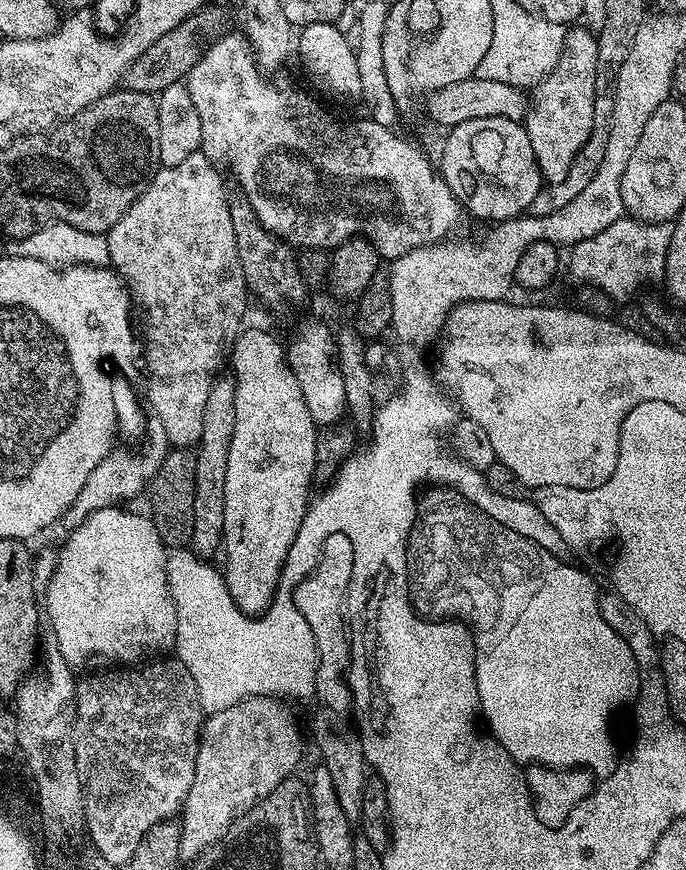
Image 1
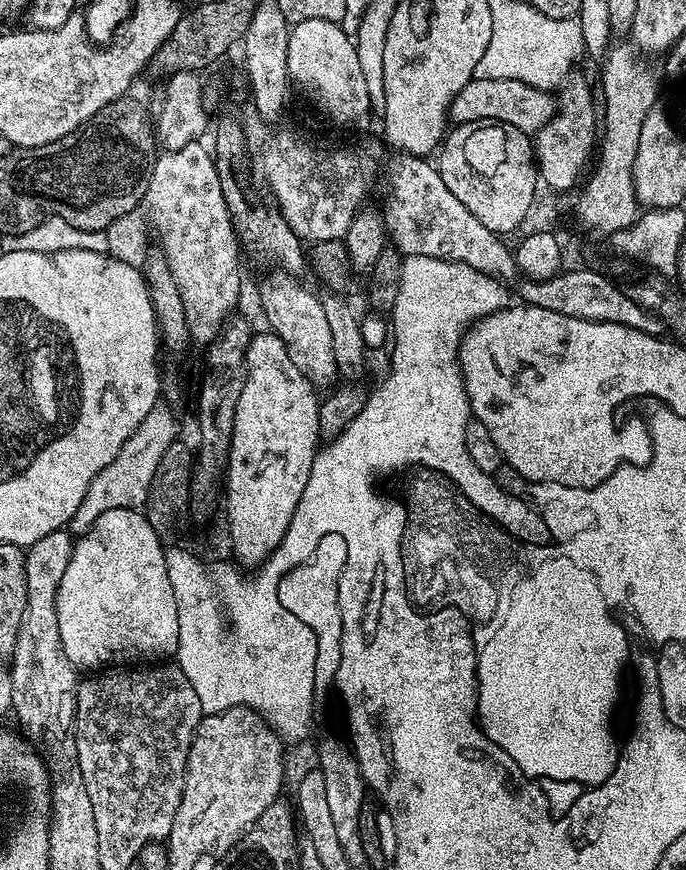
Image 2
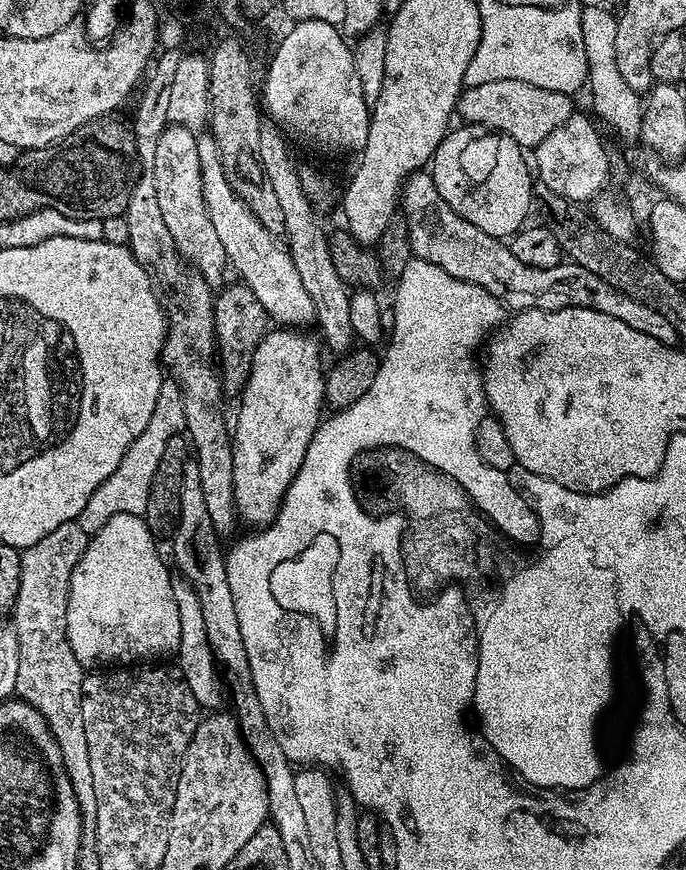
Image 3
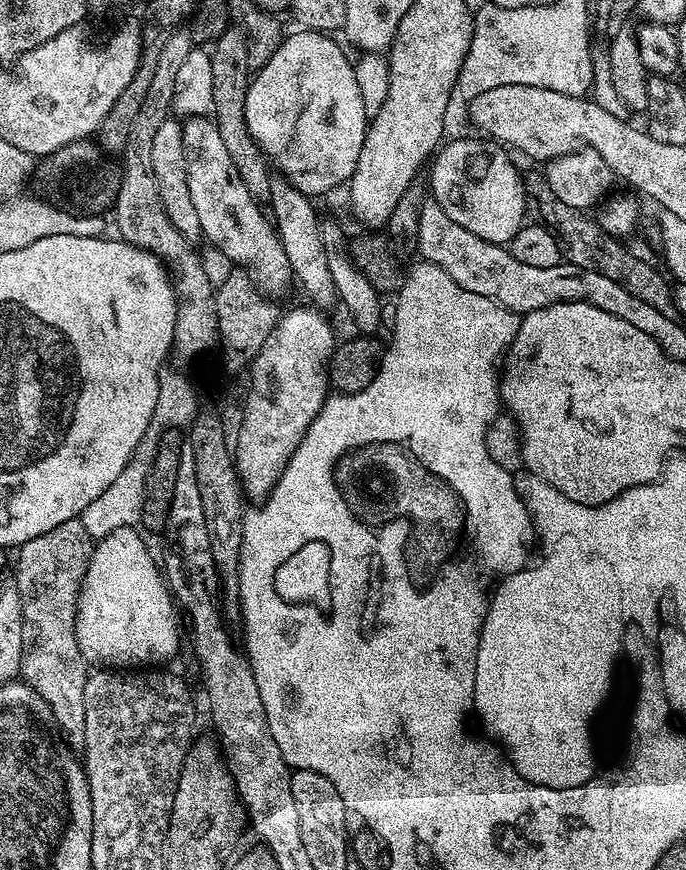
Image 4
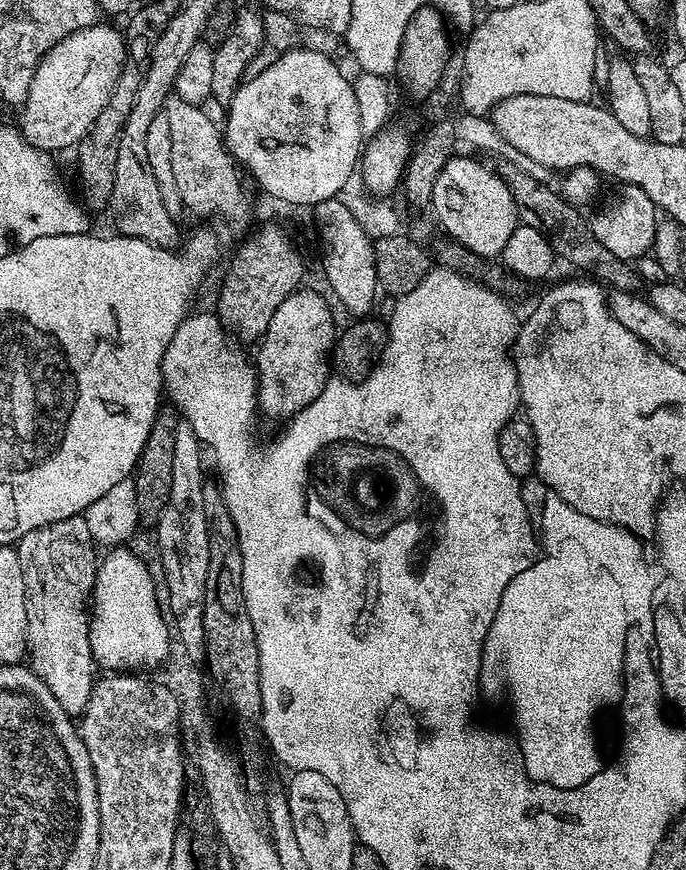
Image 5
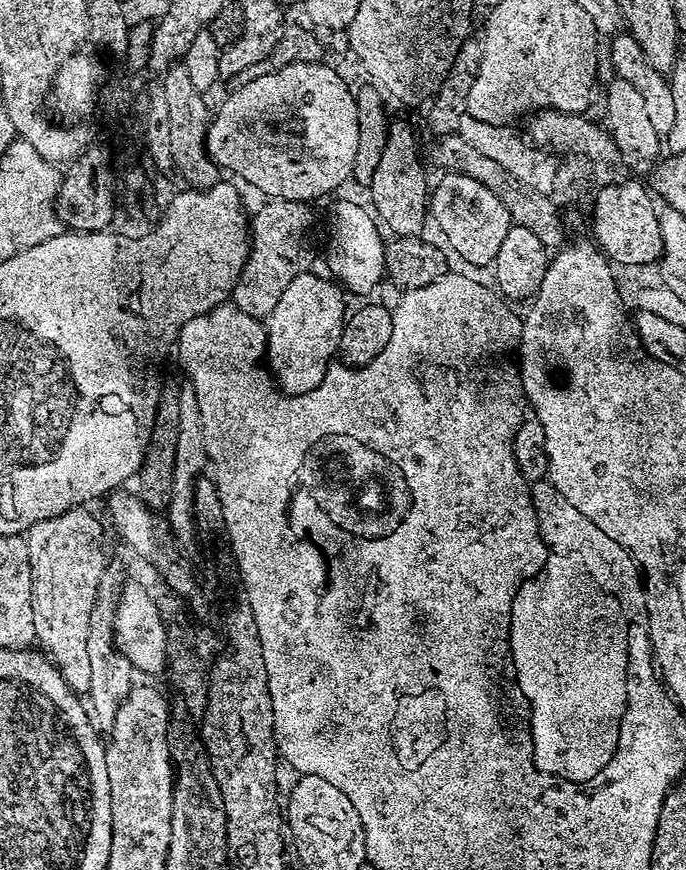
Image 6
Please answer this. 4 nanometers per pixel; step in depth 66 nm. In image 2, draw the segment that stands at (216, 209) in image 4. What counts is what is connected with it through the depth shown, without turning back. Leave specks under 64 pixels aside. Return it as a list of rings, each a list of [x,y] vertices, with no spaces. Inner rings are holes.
[[[276,274],[264,284],[260,292],[260,304],[264,307],[267,326],[287,346],[290,358],[302,370],[302,374],[317,390],[331,389],[337,383],[338,373],[334,360],[333,339],[330,336],[329,321],[323,309],[324,301],[308,288],[299,284],[292,274]]]

